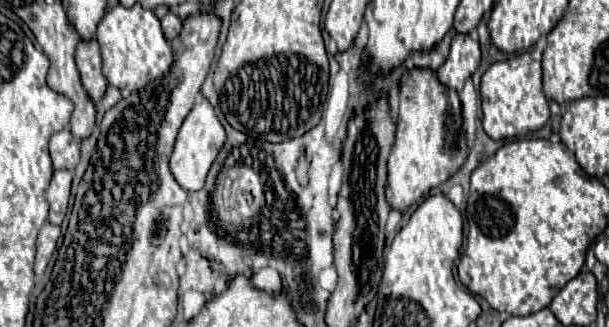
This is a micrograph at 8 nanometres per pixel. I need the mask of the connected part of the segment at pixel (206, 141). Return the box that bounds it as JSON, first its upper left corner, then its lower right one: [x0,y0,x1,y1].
[170,98,226,190]

